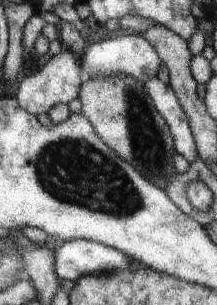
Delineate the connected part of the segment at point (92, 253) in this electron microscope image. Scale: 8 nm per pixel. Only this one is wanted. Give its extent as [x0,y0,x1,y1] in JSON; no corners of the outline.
[55,238,133,281]

